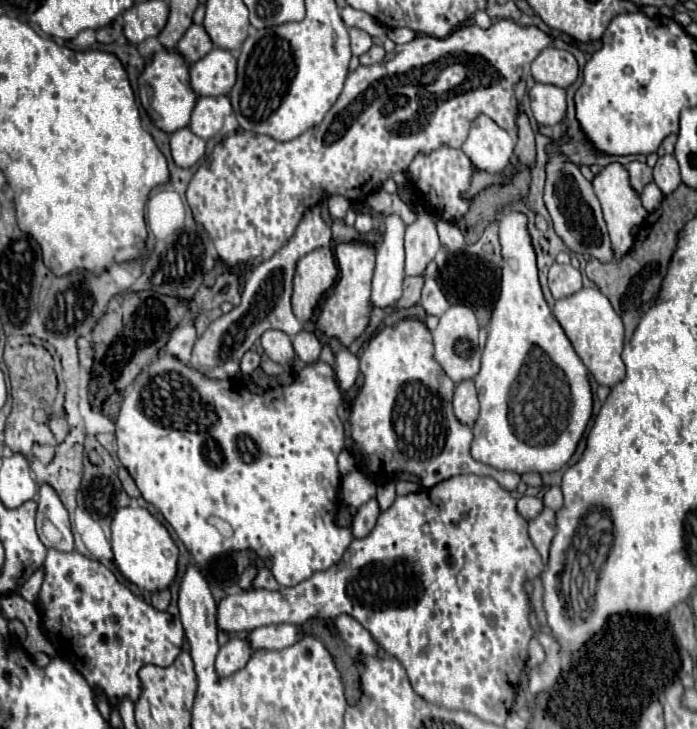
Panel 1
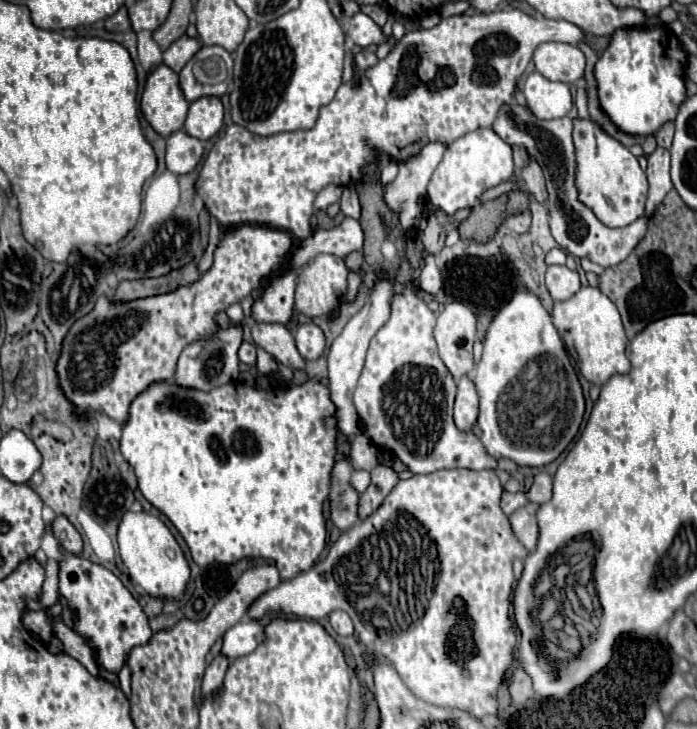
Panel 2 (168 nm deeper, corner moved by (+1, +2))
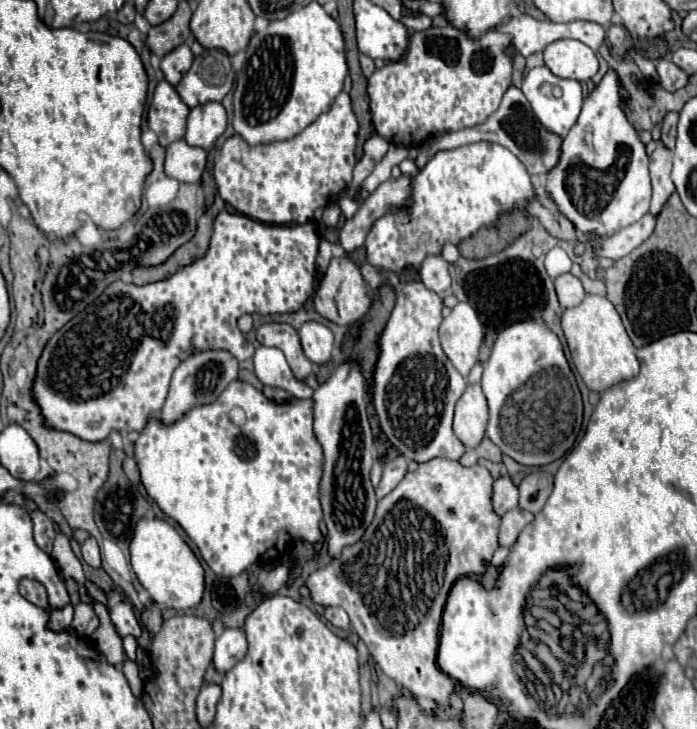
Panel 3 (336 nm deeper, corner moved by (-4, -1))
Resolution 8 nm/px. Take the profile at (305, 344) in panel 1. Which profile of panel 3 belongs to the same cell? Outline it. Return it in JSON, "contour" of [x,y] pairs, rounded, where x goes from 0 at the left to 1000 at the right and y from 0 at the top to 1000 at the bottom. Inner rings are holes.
{"contour":[[[442,440],[428,451],[428,460],[433,468],[436,484],[448,498],[465,501],[473,495],[476,476],[479,476],[479,460],[465,443]]]}

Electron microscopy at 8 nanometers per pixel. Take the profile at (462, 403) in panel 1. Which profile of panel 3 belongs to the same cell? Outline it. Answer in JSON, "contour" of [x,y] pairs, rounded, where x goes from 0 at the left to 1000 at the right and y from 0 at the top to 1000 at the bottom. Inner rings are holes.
{"contour":[[[671,528],[654,553],[651,594],[669,616],[680,616],[697,597],[700,556],[689,528]]]}

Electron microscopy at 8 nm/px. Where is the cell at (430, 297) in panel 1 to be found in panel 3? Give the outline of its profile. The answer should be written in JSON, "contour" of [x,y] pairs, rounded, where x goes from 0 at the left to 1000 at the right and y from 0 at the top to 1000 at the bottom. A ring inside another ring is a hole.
{"contour":[[[620,350],[611,353],[603,369],[603,385],[626,399],[626,402],[637,402],[646,394],[646,374],[643,374],[643,361],[631,353],[631,350]]]}

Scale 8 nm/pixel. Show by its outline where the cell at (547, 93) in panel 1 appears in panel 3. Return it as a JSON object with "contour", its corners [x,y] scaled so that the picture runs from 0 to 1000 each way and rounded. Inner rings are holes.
{"contour":[[[783,89],[766,92],[758,97],[758,103],[749,111],[749,128],[760,139],[763,152],[769,158],[769,163],[778,169],[778,174],[783,174],[786,180],[795,180],[795,185],[801,185],[801,188],[815,185],[815,180],[826,169],[826,163],[832,158],[832,147],[835,147],[835,119],[826,108],[798,106]]]}

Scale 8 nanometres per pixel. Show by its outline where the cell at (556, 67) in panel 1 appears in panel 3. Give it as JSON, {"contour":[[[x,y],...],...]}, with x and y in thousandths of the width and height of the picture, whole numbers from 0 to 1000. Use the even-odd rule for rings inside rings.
{"contour":[[[803,53],[780,67],[786,95],[809,108],[844,111],[858,100],[855,73],[826,53]]]}

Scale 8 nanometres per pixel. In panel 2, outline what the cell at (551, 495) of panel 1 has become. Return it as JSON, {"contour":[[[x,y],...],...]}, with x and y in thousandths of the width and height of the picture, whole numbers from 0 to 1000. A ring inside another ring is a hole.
{"contour":[[[782,647],[770,650],[768,658],[765,658],[762,672],[756,675],[756,683],[759,683],[762,689],[782,691],[782,689],[791,686],[791,680],[793,680],[793,656],[791,656],[788,650],[782,650]]]}

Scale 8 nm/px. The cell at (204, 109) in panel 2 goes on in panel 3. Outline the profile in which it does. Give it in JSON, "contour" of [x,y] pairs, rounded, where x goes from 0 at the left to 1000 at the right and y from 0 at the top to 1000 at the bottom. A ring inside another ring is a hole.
{"contour":[[[293,141],[273,150],[264,193],[275,202],[298,204],[324,177],[324,152],[319,141]]]}

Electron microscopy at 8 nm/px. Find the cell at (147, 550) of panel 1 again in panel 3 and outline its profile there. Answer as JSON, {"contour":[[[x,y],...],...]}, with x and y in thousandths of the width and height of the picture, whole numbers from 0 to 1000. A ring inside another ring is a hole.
{"contour":[[[207,709],[198,715],[187,745],[187,767],[198,797],[215,813],[221,827],[255,838],[273,835],[290,824],[293,781],[258,731],[235,712]]]}

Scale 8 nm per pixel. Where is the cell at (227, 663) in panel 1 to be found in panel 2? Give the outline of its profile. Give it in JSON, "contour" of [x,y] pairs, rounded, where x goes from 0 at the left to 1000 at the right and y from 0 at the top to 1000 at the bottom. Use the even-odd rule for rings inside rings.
{"contour":[[[320,897],[308,900],[308,905],[297,914],[294,927],[291,927],[291,955],[303,955],[306,949],[311,949],[317,944],[329,911],[331,908],[326,900],[320,900]]]}

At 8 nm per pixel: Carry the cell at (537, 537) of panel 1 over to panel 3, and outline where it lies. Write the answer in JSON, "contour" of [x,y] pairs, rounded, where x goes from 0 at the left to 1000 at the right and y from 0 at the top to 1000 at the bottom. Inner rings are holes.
{"contour":[[[743,695],[726,701],[726,706],[720,706],[717,731],[714,731],[714,745],[717,745],[720,750],[732,750],[732,748],[740,742],[743,731],[746,731],[758,717],[763,717],[763,712],[766,712],[763,704],[749,701],[749,698],[743,698]]]}

